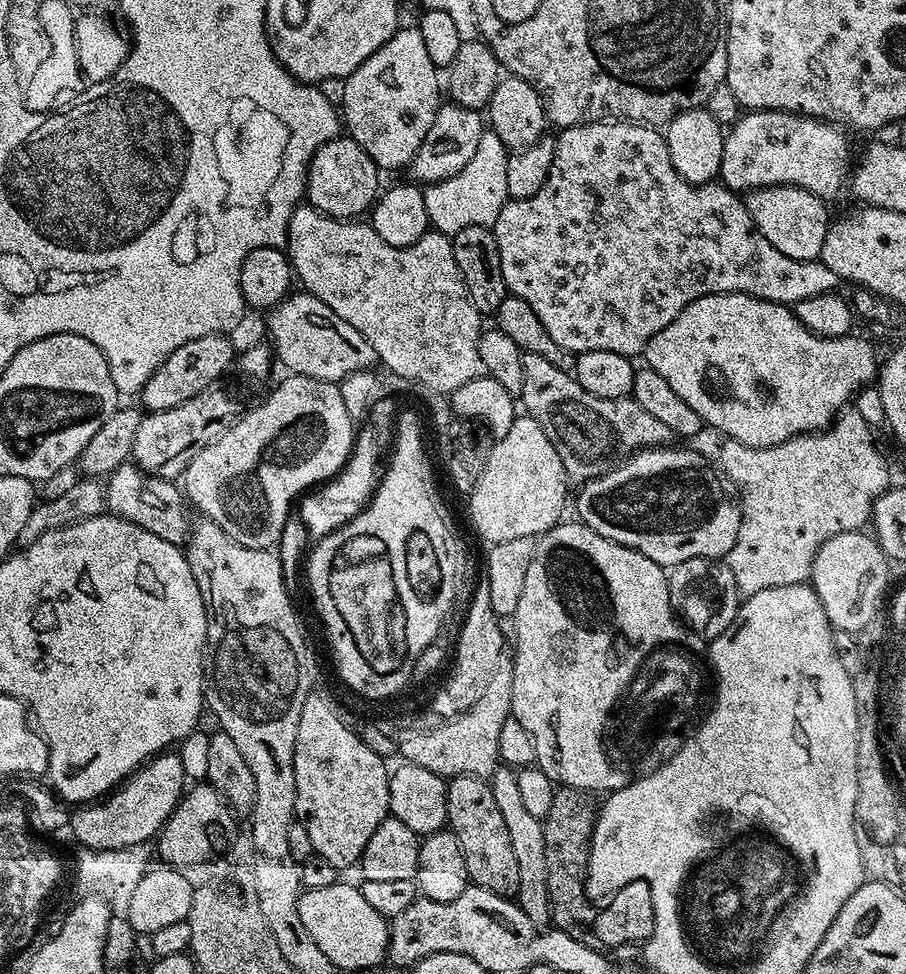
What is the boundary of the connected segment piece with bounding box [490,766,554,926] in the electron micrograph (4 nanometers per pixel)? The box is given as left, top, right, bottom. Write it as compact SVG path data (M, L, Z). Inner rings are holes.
M497 766L493 768L490 773L490 783L494 802L498 802L498 810L502 813L503 820L506 821L506 831L510 834L510 843L518 861L518 890L514 899L520 909L529 916L530 922L537 926L547 925L552 919L554 905L551 898L548 897L548 887L546 886L544 825L541 820L534 818L534 814L527 812L518 790L516 772L511 767Z

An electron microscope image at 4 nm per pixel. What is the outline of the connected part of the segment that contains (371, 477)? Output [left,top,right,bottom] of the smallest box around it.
[298,394,398,536]

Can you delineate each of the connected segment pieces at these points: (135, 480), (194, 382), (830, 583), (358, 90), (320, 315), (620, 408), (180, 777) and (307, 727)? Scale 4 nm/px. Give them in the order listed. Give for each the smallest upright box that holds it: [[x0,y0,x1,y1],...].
[[104,462,190,546],[138,334,234,412],[810,530,884,631],[342,27,442,170],[267,290,377,384],[518,353,674,485],[70,754,186,851],[294,694,389,870]]

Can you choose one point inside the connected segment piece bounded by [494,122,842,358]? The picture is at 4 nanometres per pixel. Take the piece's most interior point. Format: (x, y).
(616, 244)

